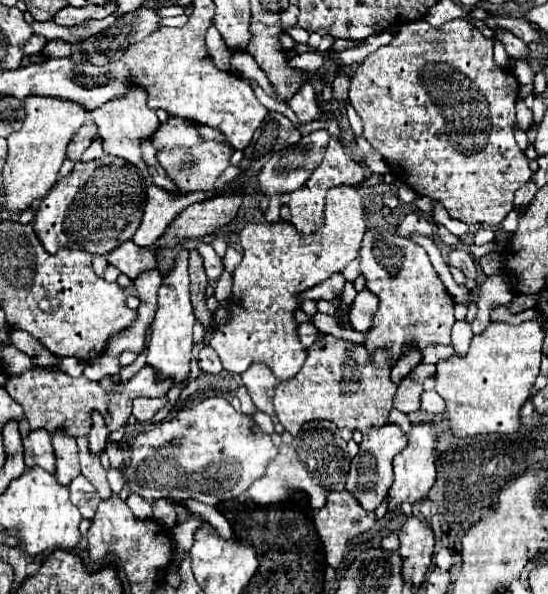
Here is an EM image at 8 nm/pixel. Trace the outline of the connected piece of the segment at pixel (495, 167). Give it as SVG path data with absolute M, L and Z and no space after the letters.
M414 20L412 24L404 24L404 28L400 28L400 32L392 38L392 42L388 46L382 46L380 50L376 50L374 54L370 54L354 72L352 82L350 82L350 90L348 90L348 100L350 104L356 108L356 112L360 114L362 122L364 122L364 138L370 142L370 146L374 150L378 150L386 164L390 166L392 174L408 184L416 194L420 196L428 196L436 202L440 202L450 218L456 218L460 222L466 224L490 224L490 226L498 226L506 214L514 208L514 192L526 184L532 176L532 170L528 166L528 158L526 154L518 148L516 140L514 140L514 122L516 122L516 98L518 98L518 88L520 82L516 80L516 76L504 68L500 68L494 58L492 58L492 40L486 38L472 22L468 20L452 20L446 22L442 26L430 26L426 20Z

